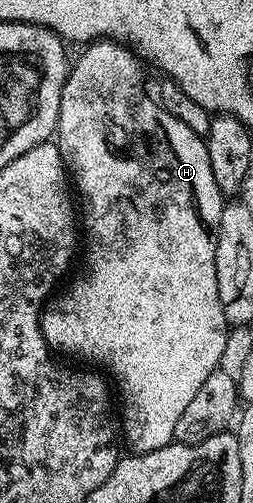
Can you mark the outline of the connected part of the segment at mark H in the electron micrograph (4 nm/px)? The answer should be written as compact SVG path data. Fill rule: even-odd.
M97 40L85 45L80 59L71 63L68 78L62 88L60 111L56 121L54 141L60 147L64 157L71 185L78 195L78 202L84 205L82 210L82 258L84 263L76 274L76 279L55 296L49 297L40 312L40 327L48 349L53 352L61 350L64 354L73 354L76 358L85 358L93 367L105 366L112 373L111 381L121 386L120 394L124 397L124 422L122 418L122 438L128 441L132 454L154 452L158 448L171 446L174 441L174 428L178 425L183 410L198 392L198 387L205 382L206 376L221 365L224 349L228 346L230 327L222 312L222 300L218 300L218 272L216 271L216 230L220 227L220 217L226 205L226 196L214 180L210 168L207 141L201 135L190 132L182 120L170 116L148 95L146 89L145 63L125 43L115 40Z

